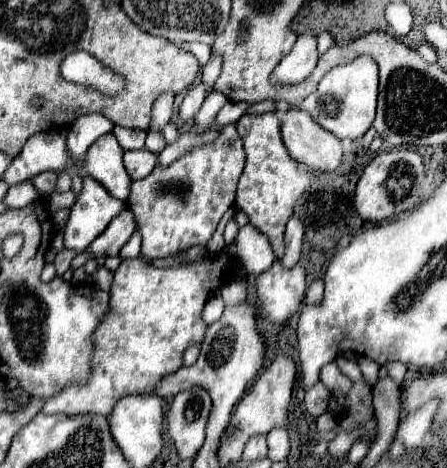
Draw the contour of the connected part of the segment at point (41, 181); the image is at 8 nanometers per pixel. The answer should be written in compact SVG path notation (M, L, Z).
M45 171L45 173L35 175L31 181L33 181L33 185L39 189L39 193L41 193L43 197L47 197L47 195L51 195L51 193L55 191L57 173L55 173L55 171Z

